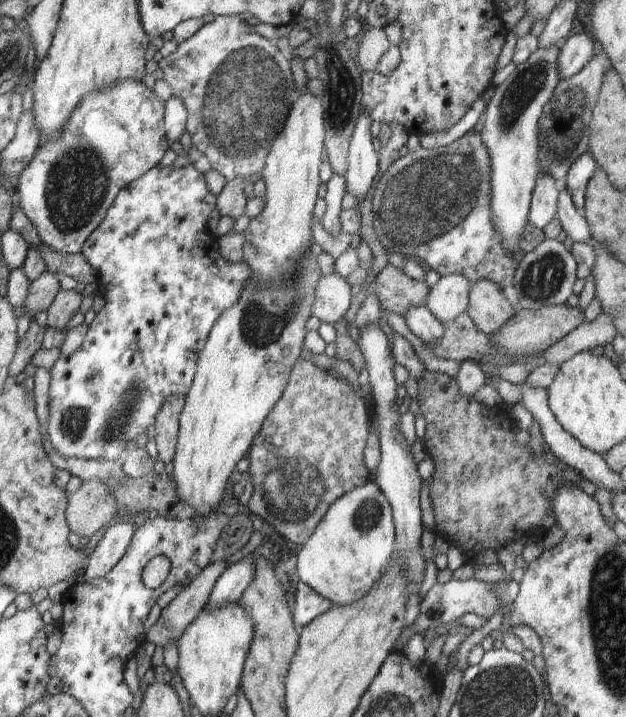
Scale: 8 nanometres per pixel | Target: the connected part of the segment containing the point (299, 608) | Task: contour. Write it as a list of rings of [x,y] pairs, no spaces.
[[[302,581],[298,582],[294,596],[296,596],[296,601],[292,614],[294,621],[300,626],[310,624],[317,616],[330,610],[335,605],[331,600],[320,596],[313,588]]]

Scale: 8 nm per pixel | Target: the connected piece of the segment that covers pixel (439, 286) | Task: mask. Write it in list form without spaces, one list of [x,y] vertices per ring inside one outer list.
[[[463,274],[442,276],[430,289],[425,307],[444,325],[466,311],[470,287],[471,282]]]

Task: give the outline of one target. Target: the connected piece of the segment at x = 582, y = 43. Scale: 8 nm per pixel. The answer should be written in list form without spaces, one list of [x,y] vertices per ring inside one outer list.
[[[586,33],[570,35],[560,47],[558,76],[560,79],[578,74],[594,57],[594,42]]]

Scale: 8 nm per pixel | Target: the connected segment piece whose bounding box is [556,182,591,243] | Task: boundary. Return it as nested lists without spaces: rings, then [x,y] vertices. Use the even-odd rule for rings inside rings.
[[[563,182],[559,183],[559,191],[556,212],[564,232],[572,238],[573,242],[591,243],[590,226],[588,226],[586,218],[574,206],[570,192]]]

